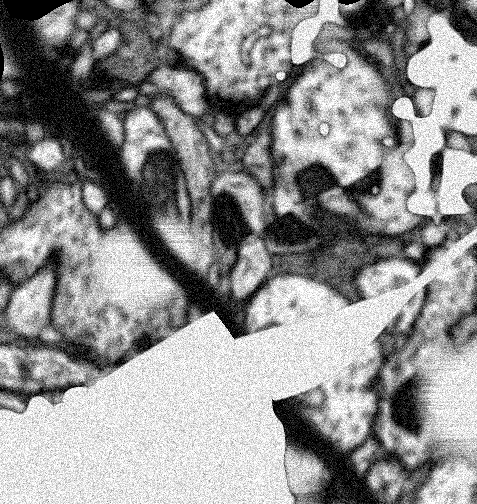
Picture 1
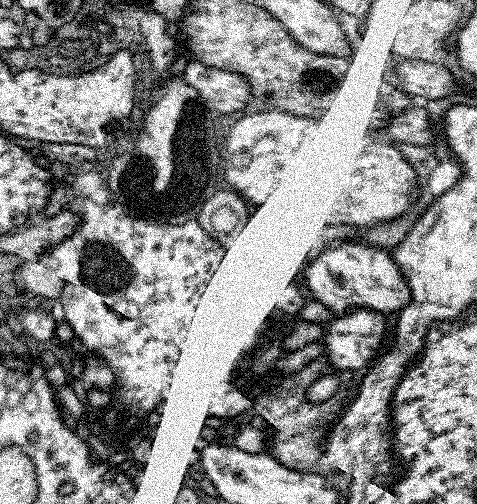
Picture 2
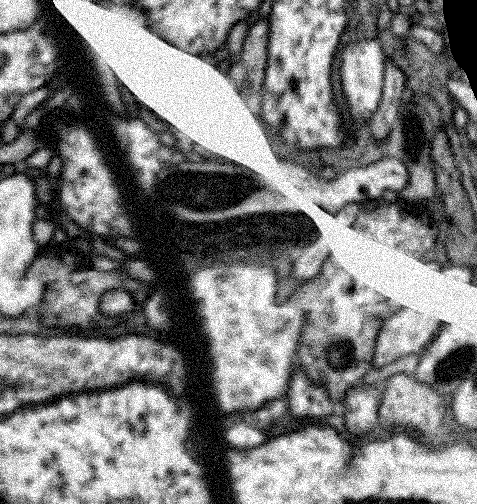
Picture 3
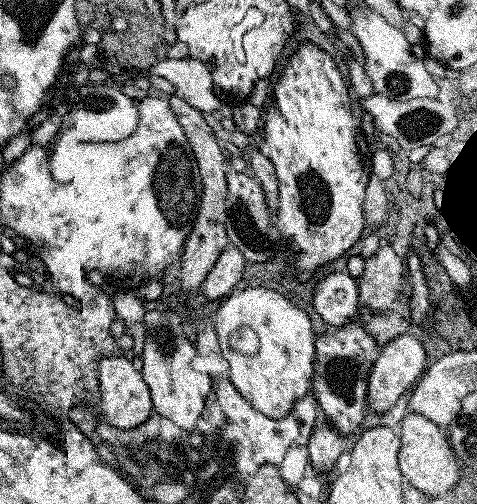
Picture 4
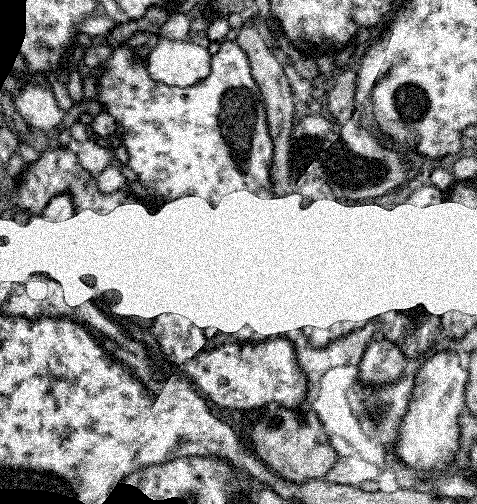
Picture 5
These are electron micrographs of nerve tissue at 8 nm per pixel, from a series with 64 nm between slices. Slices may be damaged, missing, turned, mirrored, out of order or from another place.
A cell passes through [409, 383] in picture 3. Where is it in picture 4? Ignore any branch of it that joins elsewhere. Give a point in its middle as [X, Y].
[425, 457]

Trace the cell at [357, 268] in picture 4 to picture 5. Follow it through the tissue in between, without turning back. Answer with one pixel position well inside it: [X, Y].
[443, 179]

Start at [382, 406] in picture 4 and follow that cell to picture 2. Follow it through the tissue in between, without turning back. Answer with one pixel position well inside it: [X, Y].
[313, 23]

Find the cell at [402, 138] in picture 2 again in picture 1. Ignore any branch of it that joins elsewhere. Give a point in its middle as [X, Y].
[383, 484]

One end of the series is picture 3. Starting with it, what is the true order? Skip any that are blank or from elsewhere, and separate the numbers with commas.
3, 2, 5, 1, 4

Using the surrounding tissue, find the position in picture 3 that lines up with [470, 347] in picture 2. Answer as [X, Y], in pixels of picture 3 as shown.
[172, 459]

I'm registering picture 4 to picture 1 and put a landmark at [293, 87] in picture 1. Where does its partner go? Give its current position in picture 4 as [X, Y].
[275, 77]

